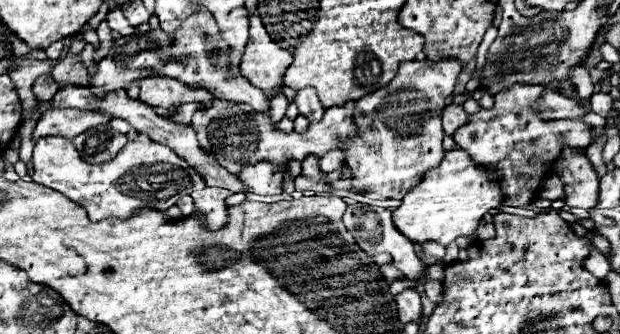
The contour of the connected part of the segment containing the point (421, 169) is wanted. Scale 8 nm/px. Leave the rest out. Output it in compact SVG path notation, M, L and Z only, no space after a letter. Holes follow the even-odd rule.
M458 59L406 61L400 65L392 83L356 101L354 117L360 139L348 143L344 149L346 165L354 175L354 191L368 191L374 200L402 200L417 185L416 181L410 181L412 177L422 177L442 161L444 131L440 113L446 107L448 97L454 93L460 69L462 63ZM404 135L424 135L424 141L400 141Z

